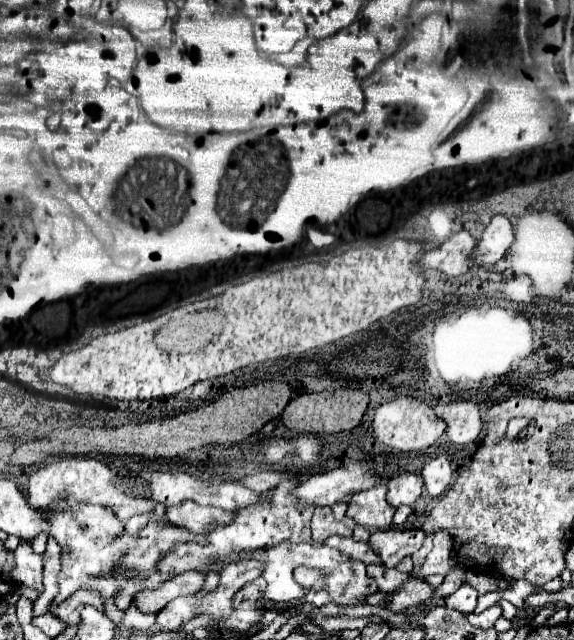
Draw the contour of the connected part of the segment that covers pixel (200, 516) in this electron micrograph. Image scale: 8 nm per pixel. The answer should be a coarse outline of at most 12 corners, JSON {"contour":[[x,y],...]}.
{"contour":[[182,501],[166,511],[166,519],[204,533],[212,525],[232,523],[234,513]]}

